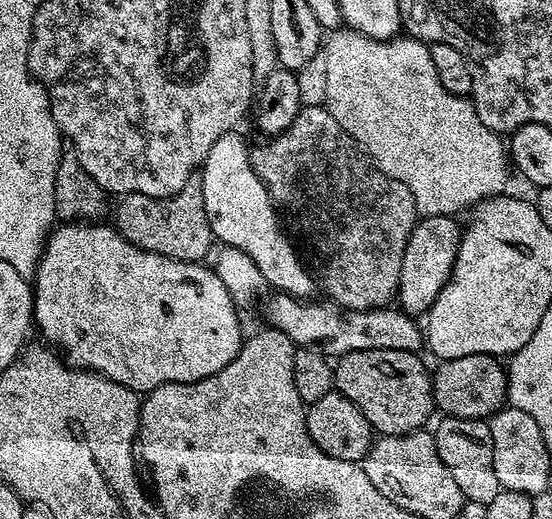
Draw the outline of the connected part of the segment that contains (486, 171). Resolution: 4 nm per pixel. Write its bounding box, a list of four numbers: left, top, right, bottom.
[324,26,508,217]

